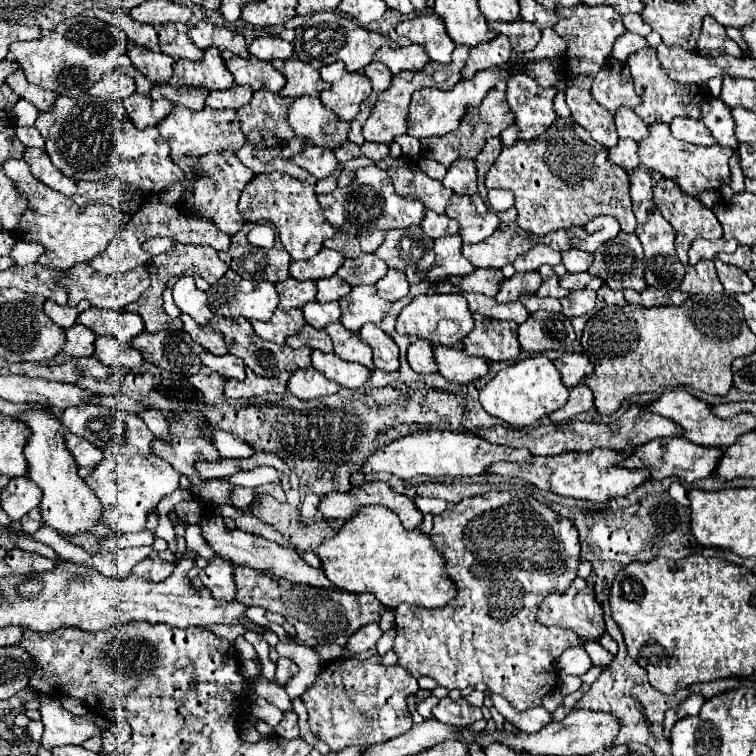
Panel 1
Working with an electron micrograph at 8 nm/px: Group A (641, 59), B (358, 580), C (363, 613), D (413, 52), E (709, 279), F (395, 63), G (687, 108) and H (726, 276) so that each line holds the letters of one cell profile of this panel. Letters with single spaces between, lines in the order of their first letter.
A G
B
C
D F
E
H

